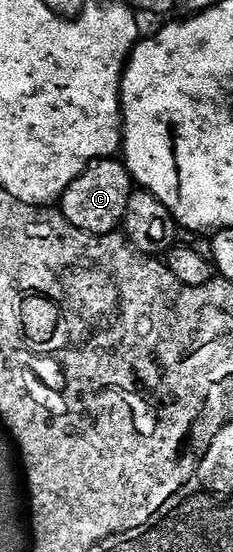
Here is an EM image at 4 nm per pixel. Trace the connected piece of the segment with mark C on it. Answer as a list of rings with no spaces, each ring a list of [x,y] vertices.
[[[120,159],[93,161],[58,202],[58,208],[71,225],[96,237],[117,232],[124,224],[124,216],[134,192],[134,182],[127,165]]]

